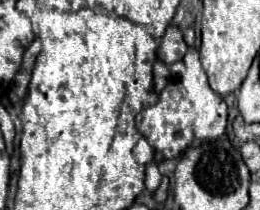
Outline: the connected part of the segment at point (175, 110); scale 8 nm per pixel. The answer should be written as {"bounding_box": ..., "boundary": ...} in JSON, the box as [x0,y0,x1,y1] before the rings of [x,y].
{"bounding_box":[137,75,196,159],"boundary":[[[171,75],[167,87],[159,93],[159,101],[153,107],[145,107],[137,115],[137,129],[153,145],[157,159],[173,159],[196,139],[193,132],[194,120],[192,102],[183,94],[180,82]]]}

